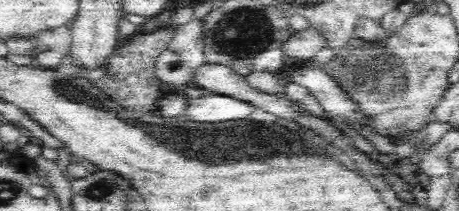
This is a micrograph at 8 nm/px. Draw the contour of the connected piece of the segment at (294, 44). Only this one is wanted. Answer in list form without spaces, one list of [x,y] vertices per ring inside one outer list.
[[[309,26],[289,36],[283,51],[290,64],[298,64],[311,61],[324,47],[327,47],[326,36],[322,34],[322,31]]]

